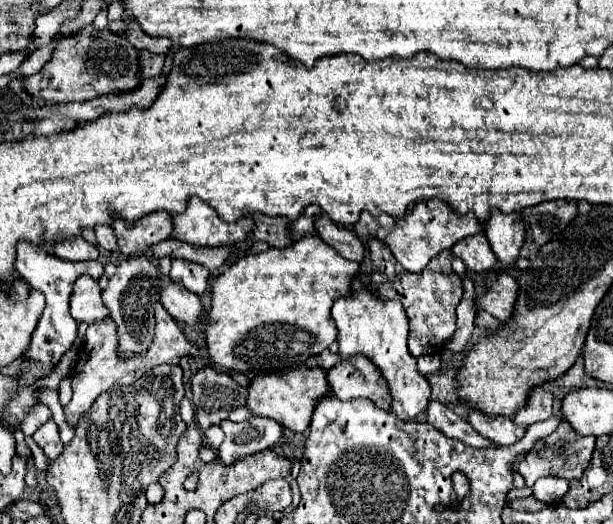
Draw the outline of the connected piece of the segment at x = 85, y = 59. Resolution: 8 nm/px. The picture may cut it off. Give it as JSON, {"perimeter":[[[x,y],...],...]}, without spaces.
{"perimeter":[[[86,25],[74,35],[58,37],[50,61],[40,69],[40,73],[22,77],[22,87],[32,99],[46,103],[88,101],[106,93],[132,91],[138,87],[138,51],[124,35]]]}

